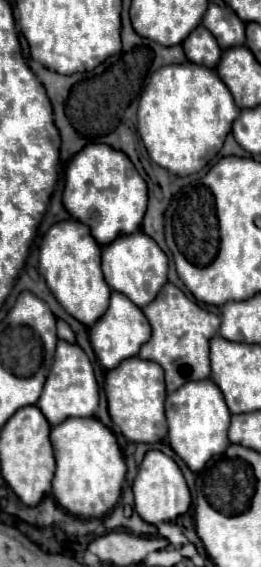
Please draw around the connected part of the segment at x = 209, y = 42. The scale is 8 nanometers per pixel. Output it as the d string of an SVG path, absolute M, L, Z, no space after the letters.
M195 27L189 37L183 41L183 49L189 61L197 63L197 65L205 65L209 69L213 69L221 57L221 47L217 45L215 37L203 27Z

